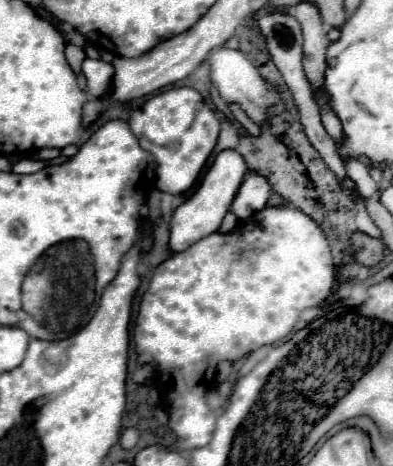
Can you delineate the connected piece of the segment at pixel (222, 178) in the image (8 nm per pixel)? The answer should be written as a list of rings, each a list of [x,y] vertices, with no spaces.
[[[225,149],[221,151],[213,165],[209,167],[209,171],[205,173],[201,185],[197,187],[197,191],[193,193],[193,197],[189,201],[185,201],[183,205],[179,205],[173,213],[173,219],[171,219],[171,239],[169,239],[169,247],[179,253],[179,251],[185,251],[187,247],[191,247],[193,243],[201,241],[203,237],[215,233],[225,217],[225,213],[229,211],[233,199],[235,199],[235,193],[237,189],[241,187],[245,175],[247,175],[247,163],[245,159],[241,157],[241,153],[237,153],[235,149]]]

